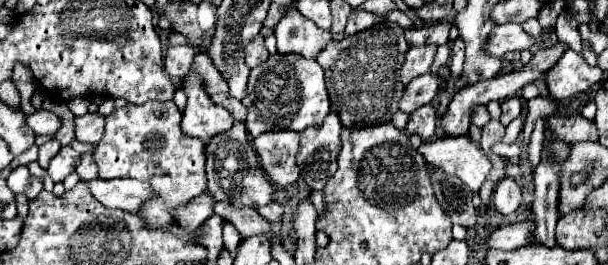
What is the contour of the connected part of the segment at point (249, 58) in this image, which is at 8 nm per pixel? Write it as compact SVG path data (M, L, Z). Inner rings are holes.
M257 36L253 40L253 44L249 44L249 48L245 48L245 62L249 64L249 68L255 68L259 64L263 64L269 58L269 52L263 44L263 36Z

